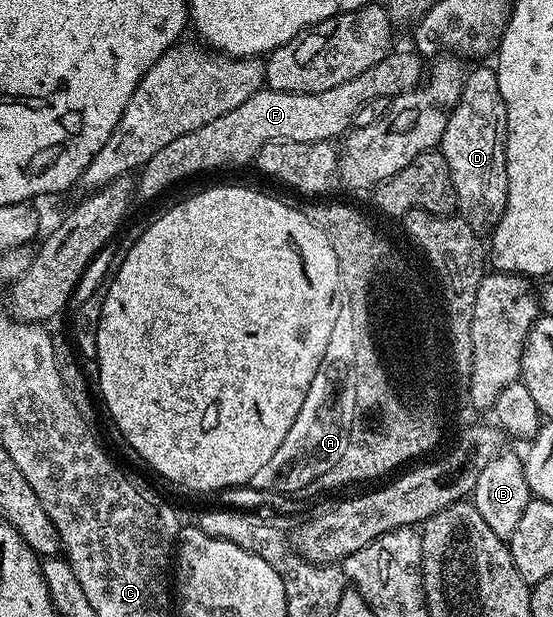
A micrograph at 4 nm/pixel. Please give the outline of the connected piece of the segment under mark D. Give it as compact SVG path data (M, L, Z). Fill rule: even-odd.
M488 64L477 65L480 66L477 70L469 69L465 73L462 96L454 112L450 112L450 120L446 120L446 132L442 132L438 147L448 165L459 217L477 232L495 230L508 199L504 143L508 139L506 104L498 88L495 69L484 65Z

